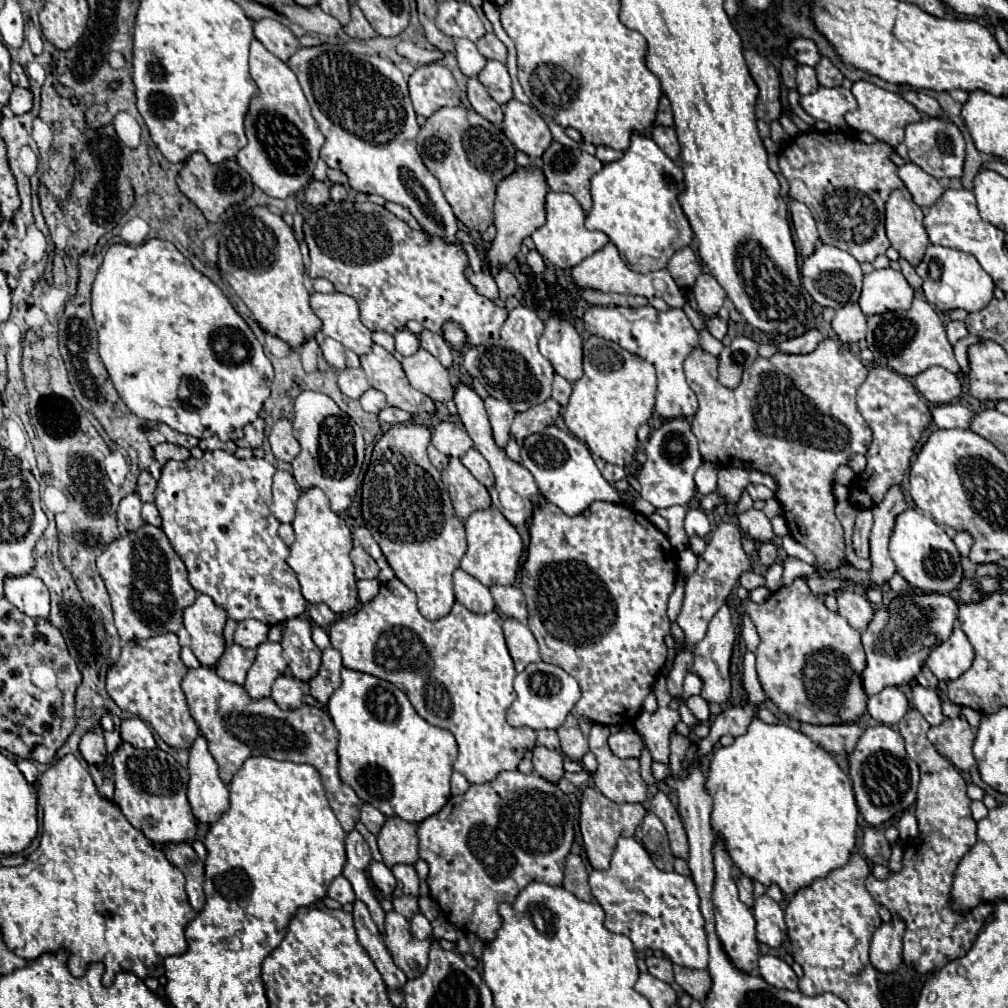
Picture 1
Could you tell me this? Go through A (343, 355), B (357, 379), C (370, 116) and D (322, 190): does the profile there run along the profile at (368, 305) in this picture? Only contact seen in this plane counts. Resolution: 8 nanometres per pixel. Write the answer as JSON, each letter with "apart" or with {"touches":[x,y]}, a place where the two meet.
{"A":"apart","B":"apart","C":{"touches":[448,243]},"D":{"touches":[321,204]}}

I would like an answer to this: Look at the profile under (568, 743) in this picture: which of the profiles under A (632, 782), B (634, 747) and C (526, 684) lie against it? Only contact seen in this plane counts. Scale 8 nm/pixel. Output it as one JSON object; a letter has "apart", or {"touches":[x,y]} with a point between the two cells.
{"A":{"touches":[587,743]},"B":"apart","C":{"touches":[564,719]}}

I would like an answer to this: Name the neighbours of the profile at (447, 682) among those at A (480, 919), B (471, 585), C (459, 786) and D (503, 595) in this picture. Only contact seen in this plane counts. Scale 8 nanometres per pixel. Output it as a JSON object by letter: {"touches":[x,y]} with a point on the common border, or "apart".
{"A":{"touches":[495,778]},"B":{"touches":[472,611]},"C":{"touches":[463,775]},"D":{"touches":[499,613]}}

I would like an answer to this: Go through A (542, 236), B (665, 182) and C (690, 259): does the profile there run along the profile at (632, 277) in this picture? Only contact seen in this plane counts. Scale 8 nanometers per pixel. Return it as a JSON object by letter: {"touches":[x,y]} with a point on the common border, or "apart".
{"A":{"touches":[588,255]},"B":{"touches":[628,264]},"C":{"touches":[675,281]}}

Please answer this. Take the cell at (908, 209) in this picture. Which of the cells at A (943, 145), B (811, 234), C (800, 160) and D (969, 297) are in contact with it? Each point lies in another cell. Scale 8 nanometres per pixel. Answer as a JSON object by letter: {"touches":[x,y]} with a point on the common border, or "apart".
{"A":"apart","B":"apart","C":{"touches":[884,215]},"D":{"touches":[923,256]}}

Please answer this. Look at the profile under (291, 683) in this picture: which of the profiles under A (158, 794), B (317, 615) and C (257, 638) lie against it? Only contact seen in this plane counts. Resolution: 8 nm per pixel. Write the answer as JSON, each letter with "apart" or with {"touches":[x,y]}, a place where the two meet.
{"A":"apart","B":"apart","C":"apart"}

